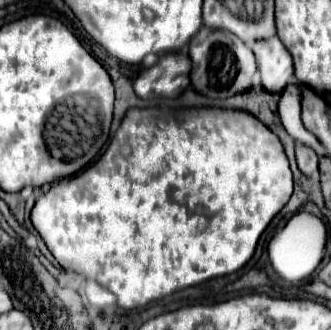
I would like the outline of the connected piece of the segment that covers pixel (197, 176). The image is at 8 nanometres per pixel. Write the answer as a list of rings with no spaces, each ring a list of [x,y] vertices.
[[[199,108],[199,112],[185,112],[185,116],[169,116],[169,118],[159,118],[155,114],[149,114],[149,118],[145,118],[145,116],[133,116],[129,112],[123,118],[119,130],[115,132],[111,144],[107,146],[105,154],[95,164],[91,164],[85,172],[77,176],[55,182],[51,190],[45,192],[35,202],[31,212],[31,222],[35,230],[41,234],[41,238],[45,240],[49,252],[65,270],[73,270],[77,274],[83,274],[99,282],[101,286],[105,286],[117,296],[117,304],[121,308],[131,310],[135,306],[147,306],[149,302],[169,296],[175,290],[201,284],[209,278],[231,274],[241,266],[245,266],[255,252],[259,236],[269,226],[273,216],[287,204],[291,194],[293,194],[293,176],[281,140],[251,112],[225,110],[225,108]]]

